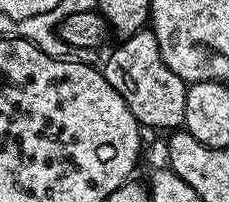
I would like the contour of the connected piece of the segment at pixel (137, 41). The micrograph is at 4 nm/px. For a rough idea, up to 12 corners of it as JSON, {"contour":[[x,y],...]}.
{"contour":[[145,28],[102,65],[141,127],[183,127],[188,86]]}

